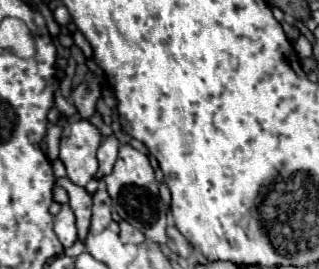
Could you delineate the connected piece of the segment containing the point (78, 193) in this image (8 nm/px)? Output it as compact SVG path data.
M67 177L57 179L57 183L67 191L69 195L69 205L77 217L77 233L79 239L83 241L89 233L89 219L91 219L91 195L85 191L85 187L79 187L71 183Z

